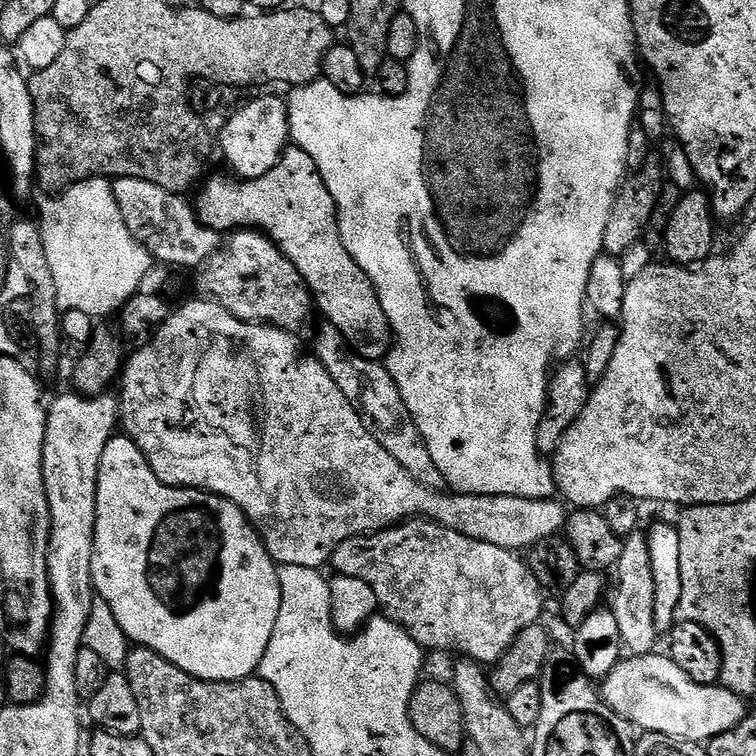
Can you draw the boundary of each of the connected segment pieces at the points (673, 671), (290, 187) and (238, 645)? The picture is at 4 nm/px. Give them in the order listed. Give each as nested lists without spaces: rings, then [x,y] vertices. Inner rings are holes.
[[[653,652],[650,655],[626,656],[614,666],[614,670],[603,677],[600,685],[600,699],[614,715],[654,734],[660,734],[663,739],[676,746],[684,744],[702,744],[711,741],[724,732],[739,729],[746,716],[745,699],[728,689],[720,689],[715,685],[698,684],[681,671],[680,667],[669,655]]]
[[[288,146],[274,170],[262,178],[236,184],[210,180],[199,189],[200,201],[194,207],[200,223],[221,234],[233,230],[263,230],[304,279],[318,312],[344,335],[349,349],[361,361],[383,361],[394,344],[392,328],[380,305],[376,287],[350,258],[342,242],[336,207],[312,159],[302,149]]]
[[[122,434],[113,436],[112,441],[106,446],[106,450],[102,450],[102,458],[98,462],[96,525],[92,543],[92,586],[95,595],[104,600],[118,627],[124,631],[124,635],[133,645],[148,648],[167,664],[173,664],[181,674],[205,682],[243,682],[255,677],[264,657],[266,646],[270,646],[274,622],[280,613],[278,565],[264,549],[260,536],[256,529],[249,524],[244,512],[230,501],[223,500],[221,496],[213,496],[211,492],[169,488],[168,485],[160,483],[146,462],[139,446]]]

